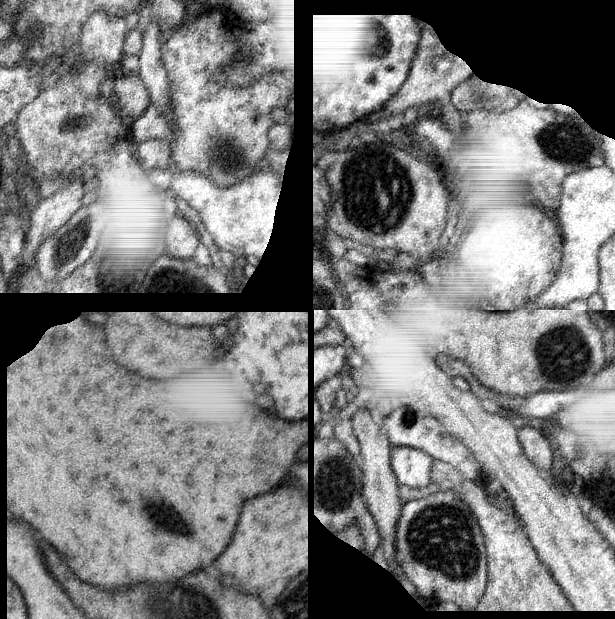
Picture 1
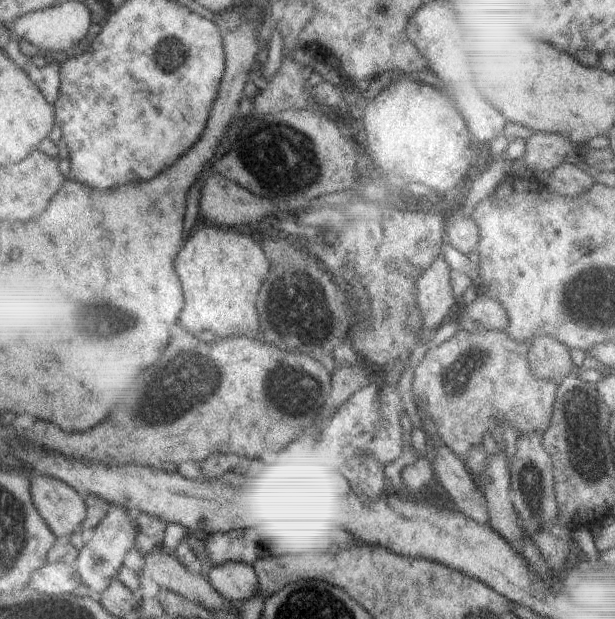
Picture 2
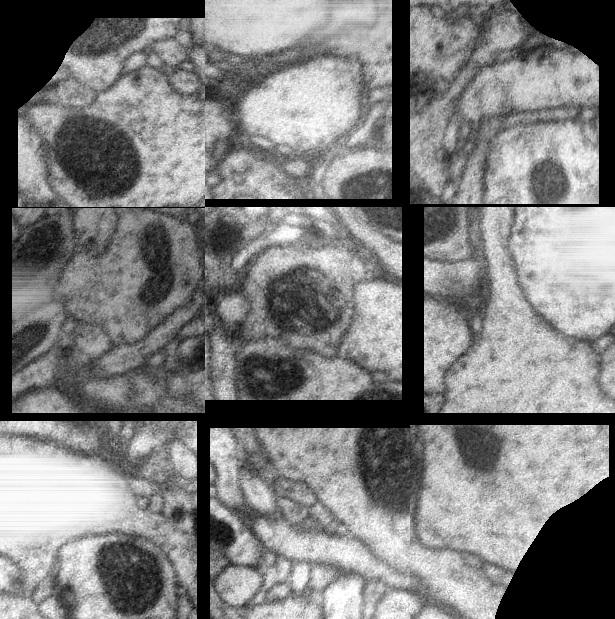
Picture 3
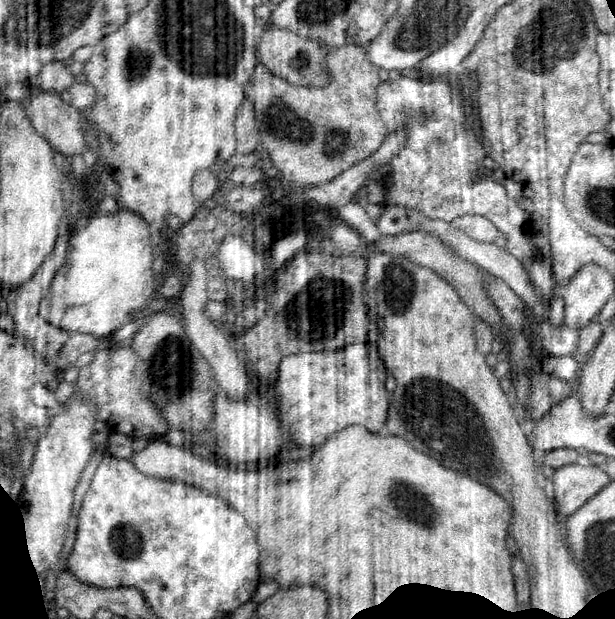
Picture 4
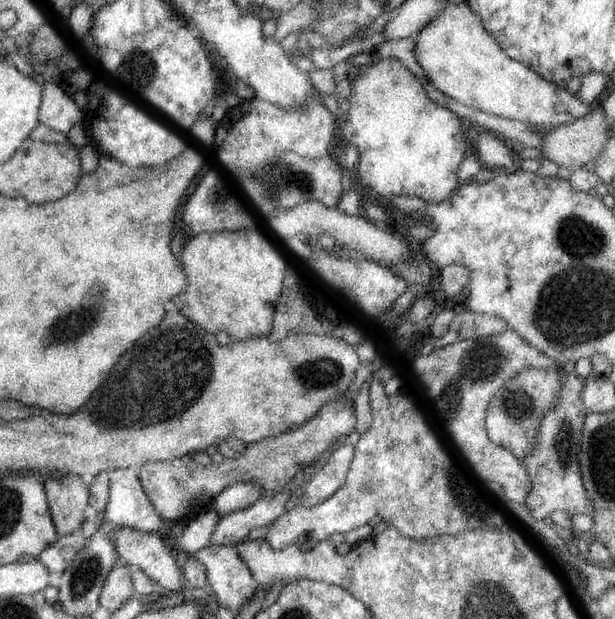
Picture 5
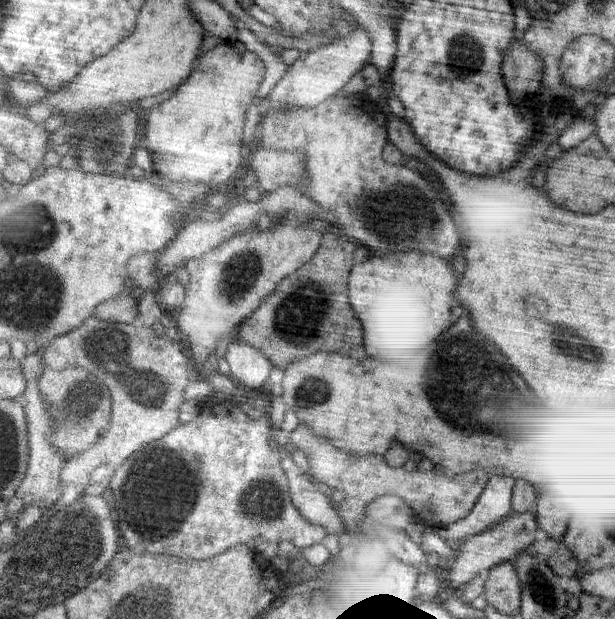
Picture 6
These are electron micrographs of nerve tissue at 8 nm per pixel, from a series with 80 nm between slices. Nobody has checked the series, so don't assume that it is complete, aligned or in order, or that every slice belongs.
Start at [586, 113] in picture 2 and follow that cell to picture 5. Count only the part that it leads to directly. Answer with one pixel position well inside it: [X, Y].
[456, 55]

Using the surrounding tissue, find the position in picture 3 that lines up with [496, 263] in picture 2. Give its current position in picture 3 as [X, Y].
[201, 178]

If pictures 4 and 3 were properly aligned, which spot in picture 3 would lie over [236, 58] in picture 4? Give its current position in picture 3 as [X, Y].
[119, 197]

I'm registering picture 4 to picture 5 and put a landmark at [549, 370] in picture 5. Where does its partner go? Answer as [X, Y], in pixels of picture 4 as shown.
[268, 42]

